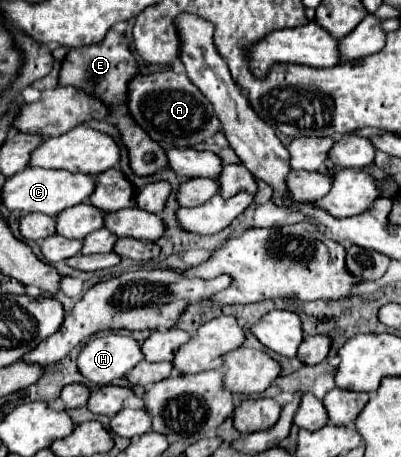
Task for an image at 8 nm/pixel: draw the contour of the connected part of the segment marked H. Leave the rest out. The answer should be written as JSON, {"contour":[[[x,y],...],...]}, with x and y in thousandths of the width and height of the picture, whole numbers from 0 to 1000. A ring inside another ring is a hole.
{"contour":[[[259,733],[224,742],[195,786],[195,812],[239,842],[269,842],[284,829],[309,825],[339,794],[349,794],[349,751],[319,733]]]}

